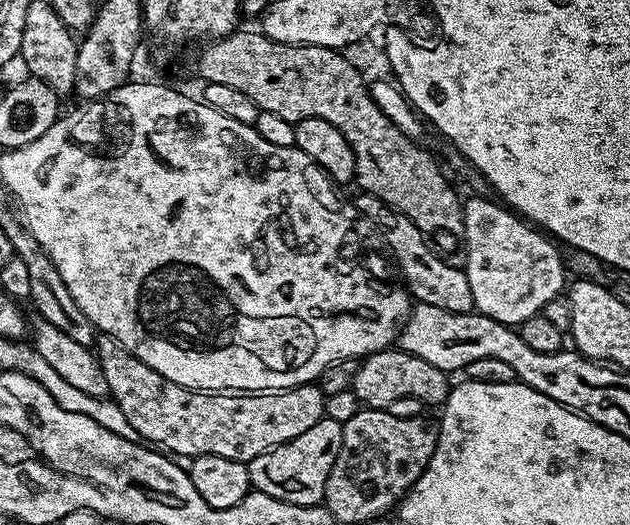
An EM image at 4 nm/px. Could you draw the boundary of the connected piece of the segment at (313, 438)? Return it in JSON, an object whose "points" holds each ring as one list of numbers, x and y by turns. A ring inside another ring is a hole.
{"points":[[327,417,318,420,314,425,310,425,310,429,306,429,306,433,301,433,299,437,272,447,266,453,250,460,247,464,249,484,255,490,290,505,314,507,323,504,330,469,334,469,338,449,342,449,343,432,343,423]]}

